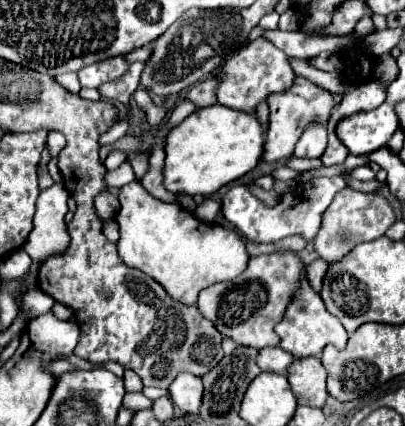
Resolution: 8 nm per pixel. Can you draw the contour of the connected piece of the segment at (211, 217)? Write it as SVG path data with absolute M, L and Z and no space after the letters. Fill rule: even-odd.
M206 199L200 207L196 207L194 215L204 223L216 223L218 211L220 211L220 203L214 201L214 199Z

